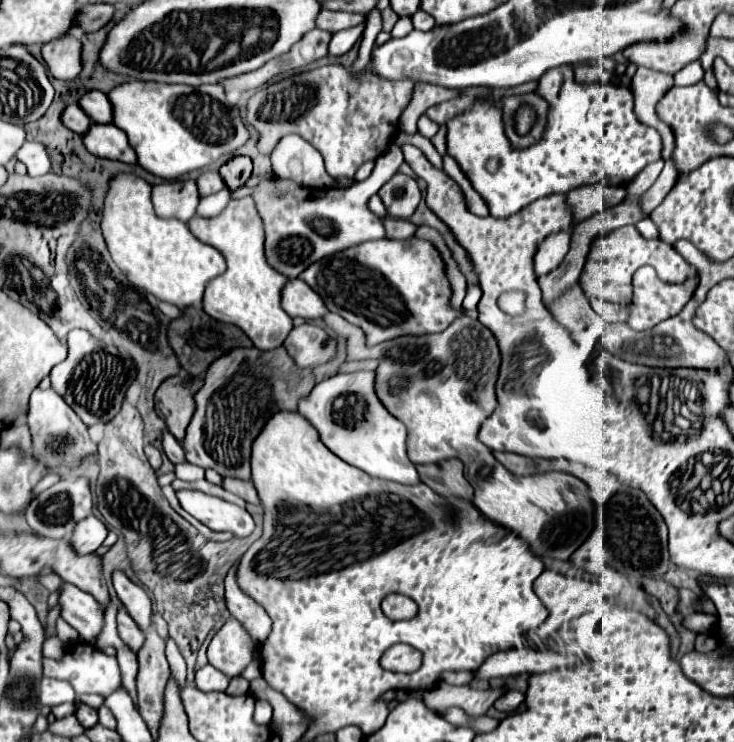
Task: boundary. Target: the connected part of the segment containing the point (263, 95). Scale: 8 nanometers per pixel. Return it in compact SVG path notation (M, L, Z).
M328 65L288 77L280 83L256 91L254 97L248 101L246 123L260 131L258 151L262 155L270 155L284 135L296 133L322 153L328 175L332 175L334 179L354 179L354 173L360 165L364 165L366 161L376 161L388 149L388 145L394 143L398 135L398 119L412 101L412 91L412 81L388 81L368 71L360 79L354 79L348 69L340 65Z

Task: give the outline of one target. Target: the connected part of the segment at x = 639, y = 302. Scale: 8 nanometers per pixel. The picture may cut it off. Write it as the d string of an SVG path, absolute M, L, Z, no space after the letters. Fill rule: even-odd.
M634 273L634 297L632 311L626 323L636 329L652 329L656 323L676 315L692 297L698 281L690 279L680 285L668 285L656 277L656 273Z

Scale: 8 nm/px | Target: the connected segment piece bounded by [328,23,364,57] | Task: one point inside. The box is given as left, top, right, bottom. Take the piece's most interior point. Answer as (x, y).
(342, 42)

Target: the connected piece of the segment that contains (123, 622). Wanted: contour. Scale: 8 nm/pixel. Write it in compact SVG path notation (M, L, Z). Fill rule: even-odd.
M118 609L118 633L126 645L130 645L132 651L140 651L140 645L144 645L144 631L136 625L136 621L126 613L126 609Z

